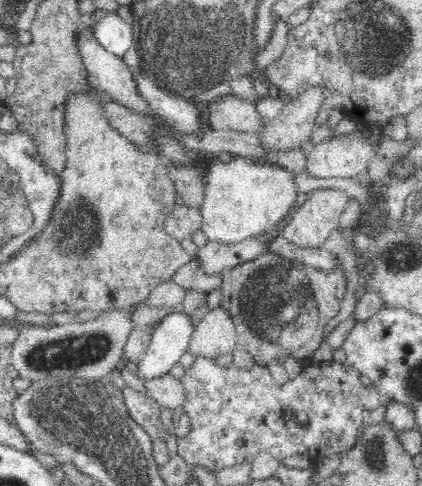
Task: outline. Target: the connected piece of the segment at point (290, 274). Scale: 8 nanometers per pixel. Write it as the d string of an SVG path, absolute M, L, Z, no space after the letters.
M262 252L256 259L243 262L225 272L220 287L223 290L220 305L229 310L237 328L237 336L242 336L244 347L254 358L272 357L282 362L285 357L292 354L306 361L319 348L323 328L326 328L326 332L330 332L330 320L334 320L340 304L344 302L344 296L348 292L348 280L344 268L338 261L330 268L316 268L292 262L291 259L284 259L283 256L270 252Z

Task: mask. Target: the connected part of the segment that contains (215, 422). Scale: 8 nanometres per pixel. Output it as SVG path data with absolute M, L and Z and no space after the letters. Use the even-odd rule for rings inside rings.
M197 356L178 379L185 393L184 404L180 405L184 409L182 426L175 431L178 458L189 466L222 470L251 461L266 448L270 452L278 448L280 458L296 452L300 444L318 444L318 456L322 458L347 452L359 438L358 429L363 426L366 412L358 400L360 375L346 361L332 361L328 366L304 363L298 374L272 372L270 376L266 371L243 370L244 388L250 388L250 396L256 398L242 398L242 390L225 389L224 367L216 366L213 359ZM214 436L220 436L220 440L214 440ZM286 446L288 452L284 450Z

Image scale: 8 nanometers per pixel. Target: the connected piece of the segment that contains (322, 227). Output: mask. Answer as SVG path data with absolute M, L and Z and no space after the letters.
M330 188L312 190L305 195L305 200L291 210L287 222L280 229L287 240L299 247L320 247L337 228L338 218L342 216L351 199L346 192Z

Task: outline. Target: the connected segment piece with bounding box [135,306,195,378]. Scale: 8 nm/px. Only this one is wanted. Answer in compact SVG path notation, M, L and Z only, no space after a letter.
M181 306L174 309L174 312L162 310L158 314L148 348L135 368L140 377L152 378L168 373L186 352L195 329L192 316L181 310Z

